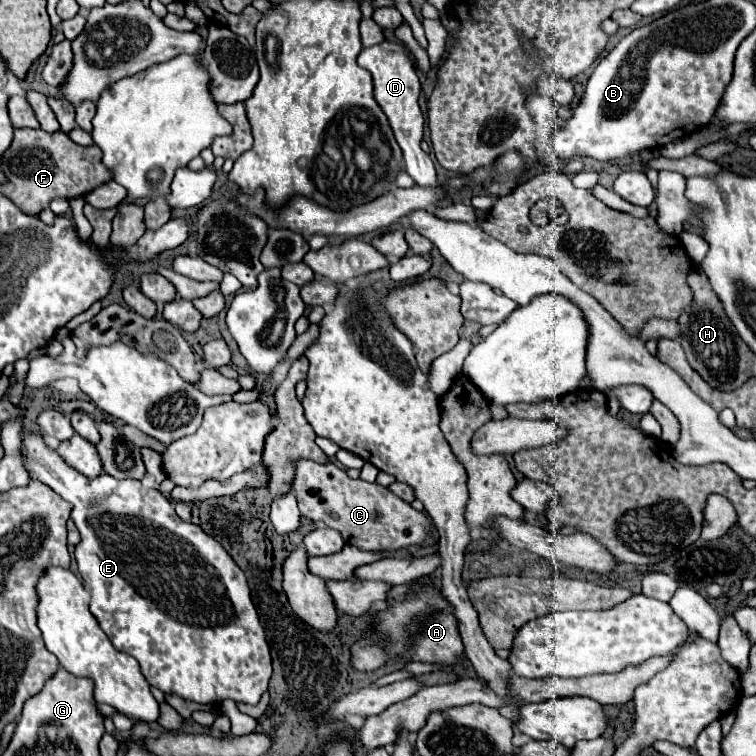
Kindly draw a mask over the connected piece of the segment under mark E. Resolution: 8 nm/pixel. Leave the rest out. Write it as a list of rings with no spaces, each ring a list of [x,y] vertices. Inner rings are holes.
[[[29,433],[23,439],[23,457],[25,457],[25,465],[31,473],[31,477],[49,485],[55,493],[59,493],[73,507],[71,509],[71,519],[75,521],[75,525],[81,533],[81,541],[75,547],[75,559],[77,559],[77,565],[79,565],[79,573],[83,577],[83,585],[91,593],[91,613],[99,621],[101,629],[105,631],[105,635],[109,637],[113,647],[131,655],[133,659],[137,659],[137,663],[141,667],[141,673],[145,675],[149,685],[161,689],[167,695],[177,695],[177,697],[183,697],[187,701],[195,701],[195,703],[201,703],[201,705],[221,705],[225,699],[233,699],[237,703],[243,701],[243,703],[257,705],[261,695],[267,691],[269,679],[271,679],[271,673],[273,673],[271,653],[269,653],[269,643],[267,643],[267,637],[265,637],[265,629],[259,621],[257,609],[255,609],[253,599],[251,599],[247,579],[245,579],[243,571],[237,567],[237,563],[231,559],[231,555],[211,535],[207,535],[199,525],[187,523],[181,517],[177,517],[177,513],[173,509],[173,503],[167,501],[157,489],[143,489],[141,481],[137,481],[137,479],[115,479],[111,475],[99,475],[97,479],[89,481],[79,471],[65,465],[65,461],[55,453],[55,449],[51,449],[41,437],[37,437],[33,433]]]

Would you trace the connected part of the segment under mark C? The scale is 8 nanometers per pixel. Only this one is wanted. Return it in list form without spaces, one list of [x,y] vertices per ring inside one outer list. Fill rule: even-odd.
[[[299,461],[293,485],[303,517],[311,519],[317,527],[337,529],[345,543],[359,549],[387,553],[421,545],[431,535],[433,523],[427,513],[413,509],[379,483],[351,479],[347,471],[335,463],[319,465],[315,461]]]

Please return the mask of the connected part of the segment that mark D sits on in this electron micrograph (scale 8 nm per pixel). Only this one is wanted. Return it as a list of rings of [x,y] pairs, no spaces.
[[[383,41],[379,45],[367,47],[359,53],[357,63],[367,69],[373,75],[373,85],[375,85],[375,101],[387,115],[391,129],[395,133],[395,139],[399,147],[403,149],[405,157],[405,171],[415,179],[417,185],[439,185],[437,183],[437,173],[433,167],[431,157],[421,149],[421,139],[423,139],[423,113],[419,107],[419,77],[415,73],[413,61],[409,59],[405,47],[395,41]]]

